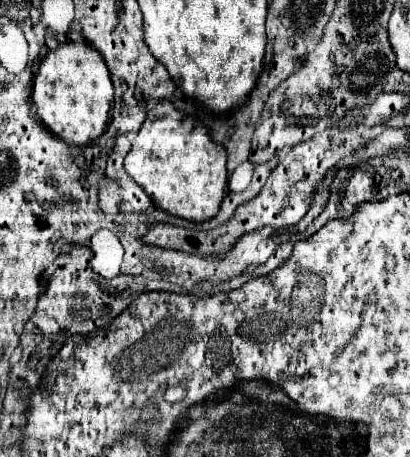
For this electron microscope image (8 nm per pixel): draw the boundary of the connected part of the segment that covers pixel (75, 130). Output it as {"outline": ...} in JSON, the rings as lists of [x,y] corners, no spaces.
{"outline":[[[65,41],[49,49],[33,77],[33,105],[39,121],[69,145],[85,147],[107,131],[109,111],[113,107],[113,83],[107,65],[97,49],[87,41]]]}

